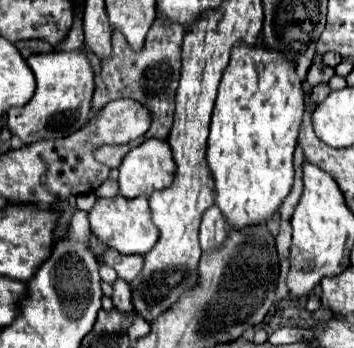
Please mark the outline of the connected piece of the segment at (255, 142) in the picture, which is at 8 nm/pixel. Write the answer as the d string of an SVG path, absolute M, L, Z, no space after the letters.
M236 44L230 56L230 64L222 74L216 106L212 112L210 138L208 138L208 166L214 176L216 206L224 214L230 228L244 228L252 224L266 224L272 218L294 182L292 156L296 150L298 130L304 114L304 90L298 76L294 76L294 64L280 52L266 48L264 44Z

